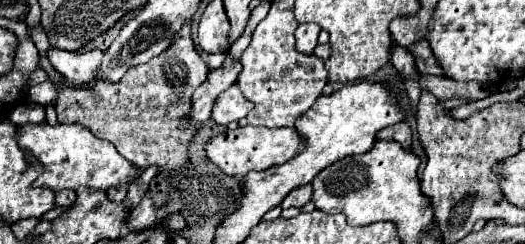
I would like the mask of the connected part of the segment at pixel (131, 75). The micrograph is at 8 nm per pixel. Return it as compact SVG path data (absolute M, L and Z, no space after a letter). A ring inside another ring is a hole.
M187 23L163 55L129 69L119 83L95 81L91 87L67 87L57 93L57 117L59 123L81 125L107 139L133 165L141 169L155 165L169 175L169 171L177 171L177 167L185 167L189 161L187 149L199 131L199 127L189 127L191 95L207 79L207 73L209 67L195 51Z

